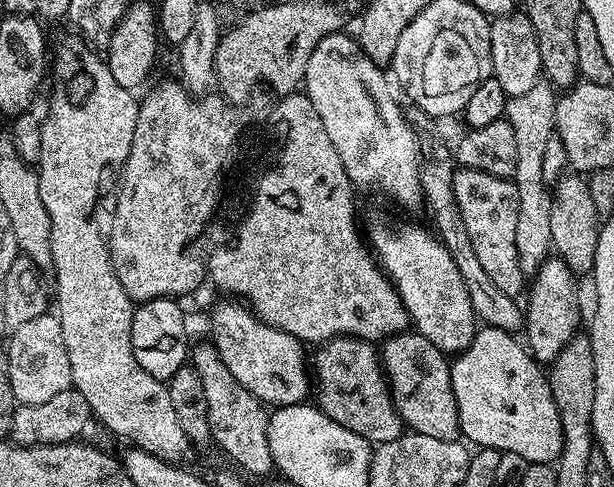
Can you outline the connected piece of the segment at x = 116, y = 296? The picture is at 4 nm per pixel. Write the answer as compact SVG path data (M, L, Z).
M82 38L63 39L59 43L59 48L53 51L53 71L55 67L56 83L51 87L51 100L47 103L47 116L44 114L41 119L41 157L37 164L39 173L39 184L41 185L41 201L45 201L45 210L49 213L49 225L51 226L51 256L53 265L51 271L55 275L55 287L53 283L53 307L61 321L61 333L65 333L65 349L69 349L69 369L71 370L71 386L74 390L89 401L89 409L96 420L100 419L109 430L115 435L120 435L123 439L132 439L130 442L139 447L142 451L147 451L153 457L165 460L166 463L176 465L184 462L183 458L187 455L187 450L192 450L193 444L187 440L181 425L177 425L177 412L173 410L173 401L169 401L165 383L161 380L154 379L137 363L134 356L133 341L130 339L130 331L133 329L133 301L125 293L121 281L117 281L117 273L111 264L111 255L109 252L109 243L99 232L99 227L91 223L91 214L95 211L95 202L99 199L99 186L103 183L103 174L106 171L114 172L122 168L124 161L129 157L129 149L133 145L133 129L137 129L137 113L139 112L140 100L134 99L132 92L113 79L112 74L107 68L106 62L101 55L92 49Z

